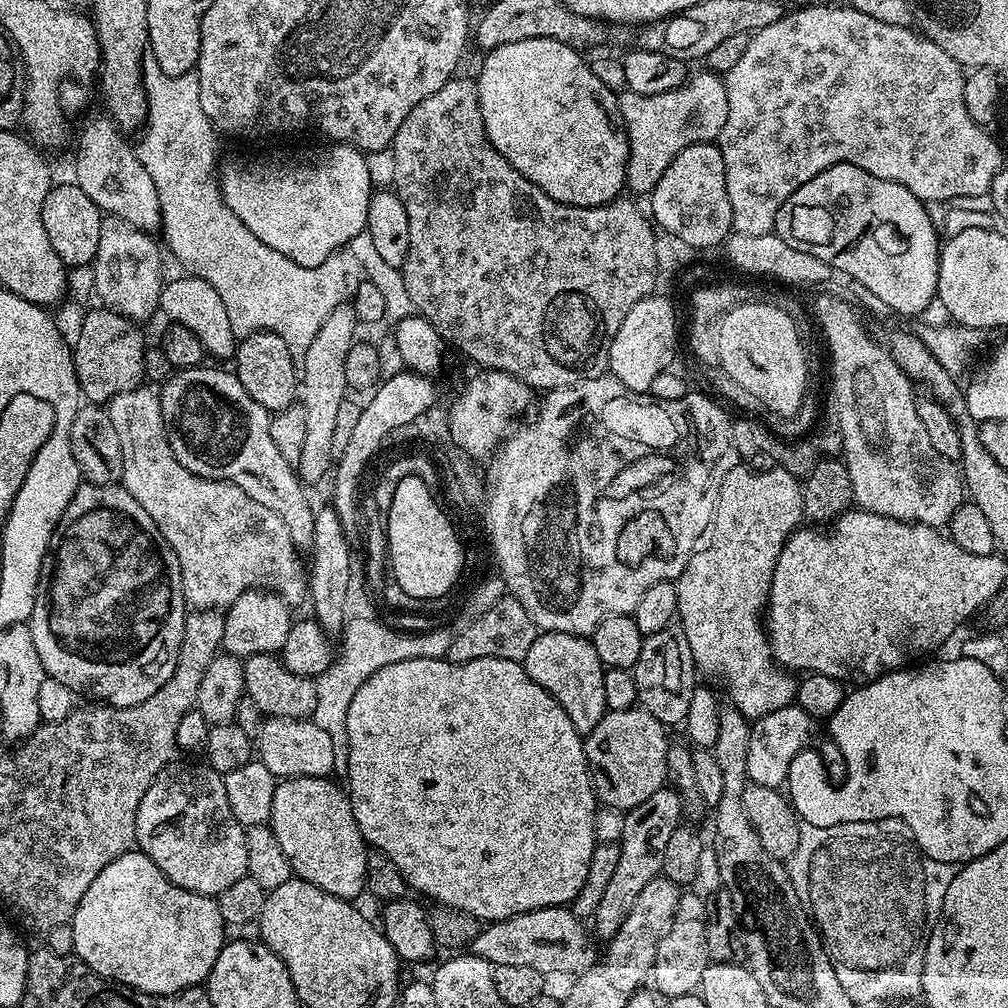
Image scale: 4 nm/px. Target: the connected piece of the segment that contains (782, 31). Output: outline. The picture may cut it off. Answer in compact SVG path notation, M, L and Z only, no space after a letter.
M816 4L813 8L796 8L785 11L782 18L778 18L778 22L771 23L762 30L751 33L748 37L748 45L745 53L738 62L735 62L733 68L723 77L726 86L726 124L722 126L718 143L720 153L722 154L722 162L726 166L726 194L730 194L730 210L732 211L732 227L737 233L742 235L762 235L772 232L776 227L776 219L778 218L778 210L782 210L782 202L786 202L786 198L790 198L790 194L794 194L794 190L798 190L798 186L806 186L806 182L810 182L810 178L814 178L818 174L822 174L822 170L826 170L835 164L853 164L862 170L866 170L870 174L874 174L874 178L886 178L890 182L898 182L902 186L906 186L906 190L910 190L910 194L914 194L920 200L931 202L931 200L952 200L948 202L960 202L963 196L980 196L991 189L994 178L998 175L1002 167L1000 161L1000 144L991 136L987 127L976 124L970 114L966 114L966 102L962 102L962 90L964 89L965 69L954 58L950 58L950 54L946 54L946 50L942 50L942 46L938 46L933 40L921 34L919 31L913 30L911 27L903 28L902 26L894 26L890 22L878 22L878 18L870 18L870 14L862 14L862 10L854 10L847 6L841 8L827 8L824 4Z

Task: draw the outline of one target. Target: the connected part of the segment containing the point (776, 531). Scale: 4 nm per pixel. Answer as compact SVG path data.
M747 466L731 468L726 474L726 478L722 478L720 497L716 503L716 513L712 515L712 526L707 533L706 543L703 546L697 547L696 551L688 557L682 574L674 582L676 593L678 594L678 610L676 611L678 626L686 634L686 642L690 642L690 654L696 663L697 673L699 673L701 677L709 676L712 680L721 680L721 682L724 683L725 690L728 691L727 703L731 705L731 707L737 708L744 716L747 716L749 721L762 718L766 714L774 714L774 710L782 710L796 699L797 677L789 674L777 664L776 659L772 656L772 648L768 645L766 609L768 606L770 586L772 585L774 566L778 562L778 554L782 554L782 546L788 540L788 537L791 536L797 528L801 527L803 520L803 490L801 481L797 479L797 477L792 476L782 468L766 470L765 472L755 472L753 468Z

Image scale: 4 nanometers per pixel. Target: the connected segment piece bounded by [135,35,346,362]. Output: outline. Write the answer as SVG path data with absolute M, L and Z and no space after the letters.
M147 36L147 44L148 49L144 54L144 89L147 92L147 104L148 104L148 115L146 121L144 121L144 125L142 127L142 131L139 133L140 144L137 143L135 145L136 156L142 162L142 166L146 166L146 174L150 174L150 178L154 178L154 190L158 190L158 202L160 203L160 222L162 225L162 237L164 236L163 243L166 245L168 243L168 248L172 251L172 256L177 260L178 263L181 264L183 271L187 273L189 276L197 276L198 278L202 278L206 282L210 282L210 286L214 286L214 290L218 290L218 295L222 297L222 303L226 305L226 314L230 318L230 326L234 326L234 334L237 338L243 338L245 336L249 336L250 334L254 334L255 332L273 332L274 334L278 334L278 338L282 338L282 342L286 342L286 346L290 349L290 354L292 355L292 359L300 362L303 361L304 355L306 354L306 350L310 350L310 342L314 342L314 334L318 332L318 326L320 325L320 321L324 320L328 317L329 313L333 311L339 305L346 296L346 288L344 292L344 264L340 261L341 257L339 255L331 256L329 260L326 262L322 262L318 266L314 266L313 268L307 268L306 266L298 266L294 262L290 262L290 258L286 258L282 254L278 254L278 250L270 250L270 246L266 246L266 242L262 242L262 238L254 238L254 234L250 234L250 230L246 230L246 225L242 223L242 218L238 218L238 214L234 214L234 210L230 210L230 206L226 206L226 202L224 201L224 194L220 187L218 176L218 163L216 164L216 139L218 139L218 133L215 128L212 127L212 123L210 122L210 118L206 118L205 112L203 112L202 104L199 101L199 95L201 93L201 87L198 86L198 76L196 74L195 69L187 71L186 74L182 75L166 75L165 70L162 69L162 65L158 63L158 53L157 48L155 48L155 44L153 43L153 39L151 36Z

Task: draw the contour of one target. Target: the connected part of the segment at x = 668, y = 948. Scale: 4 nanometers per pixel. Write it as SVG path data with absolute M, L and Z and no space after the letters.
M693 890L681 895L677 902L677 910L673 914L673 922L665 936L657 946L650 984L661 997L690 996L699 989L702 974L706 974L710 957L706 946L706 910L708 905L705 897Z

